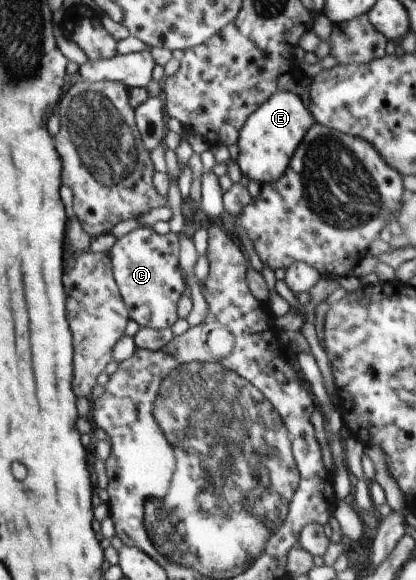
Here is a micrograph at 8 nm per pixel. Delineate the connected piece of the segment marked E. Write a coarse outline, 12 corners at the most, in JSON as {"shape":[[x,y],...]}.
{"shape":[[271,96],[238,137],[236,163],[278,182],[315,123],[304,98]]}

